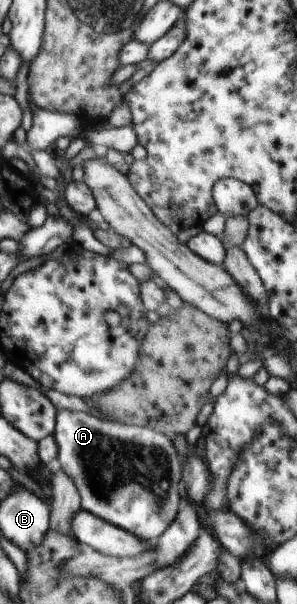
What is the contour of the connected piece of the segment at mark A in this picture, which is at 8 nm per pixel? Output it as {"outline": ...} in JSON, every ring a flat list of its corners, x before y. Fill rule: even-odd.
{"outline":[[55,407,55,465,79,494,80,509,143,538,156,540,174,522,181,495,182,464,170,437,149,426,118,424]]}

